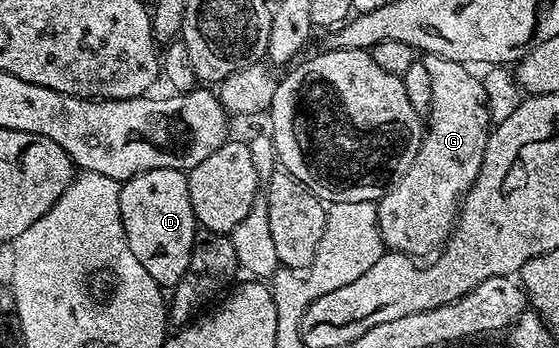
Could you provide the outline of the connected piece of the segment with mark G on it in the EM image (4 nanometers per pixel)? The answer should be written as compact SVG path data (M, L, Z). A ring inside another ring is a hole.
M423 54L421 61L425 72L429 72L429 88L433 88L435 97L425 118L425 133L419 143L419 151L417 156L413 156L413 164L409 164L409 172L398 178L387 192L391 195L391 242L386 249L412 256L430 255L446 243L457 217L461 196L473 184L481 166L489 127L492 125L482 81L474 78L464 63L445 60L445 56L436 54Z

